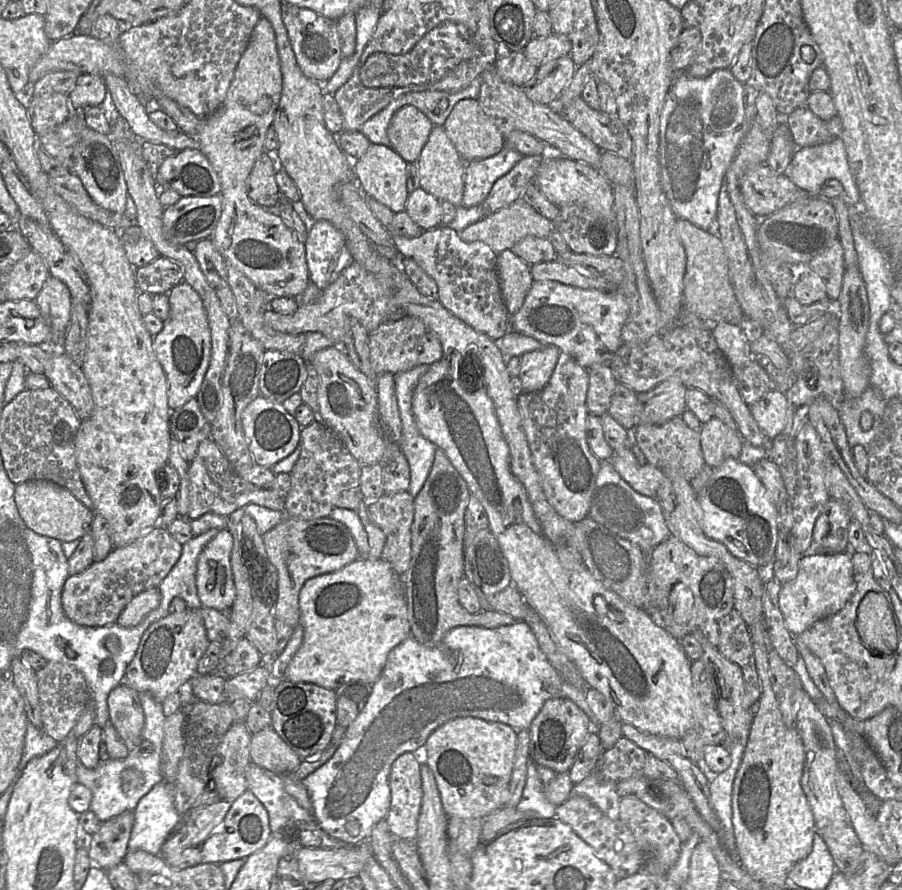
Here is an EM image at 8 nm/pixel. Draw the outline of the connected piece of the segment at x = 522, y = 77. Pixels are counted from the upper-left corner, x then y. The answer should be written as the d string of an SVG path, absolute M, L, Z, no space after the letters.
M523 50L513 51L508 57L499 58L494 68L504 82L518 87L524 87L538 71L538 67L527 59Z

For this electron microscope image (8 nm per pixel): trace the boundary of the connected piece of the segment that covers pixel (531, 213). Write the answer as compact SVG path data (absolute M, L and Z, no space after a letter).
M522 199L495 213L487 214L480 221L468 226L459 237L466 243L475 241L484 242L497 255L511 248L527 236L548 238L554 231L554 223L543 217Z

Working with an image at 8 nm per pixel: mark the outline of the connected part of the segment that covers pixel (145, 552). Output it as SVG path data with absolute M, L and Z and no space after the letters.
M162 527L149 529L132 543L114 548L102 561L93 562L81 573L68 576L61 594L66 617L82 626L116 623L120 613L136 595L160 585L181 553L182 544Z

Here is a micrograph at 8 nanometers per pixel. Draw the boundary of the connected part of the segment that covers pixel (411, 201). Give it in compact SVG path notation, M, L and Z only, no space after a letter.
M421 188L409 194L405 211L423 231L442 226L443 209L441 201Z

